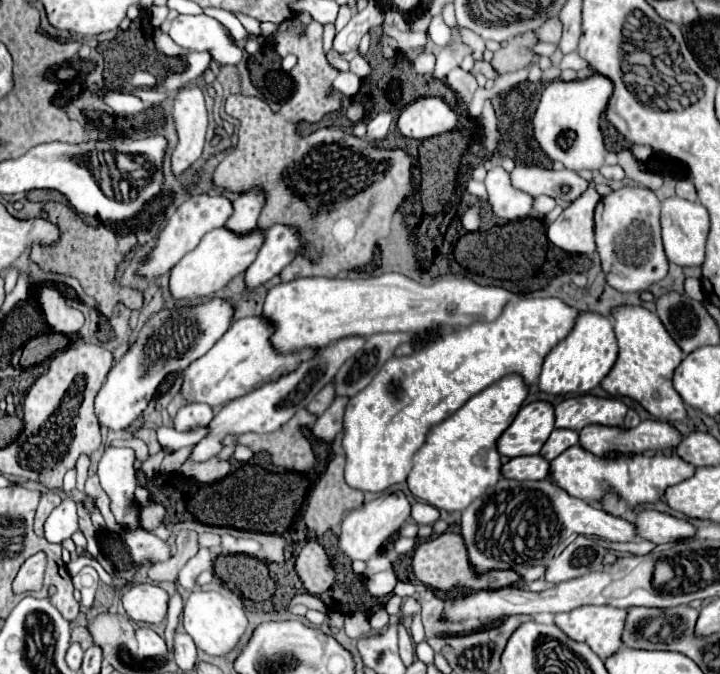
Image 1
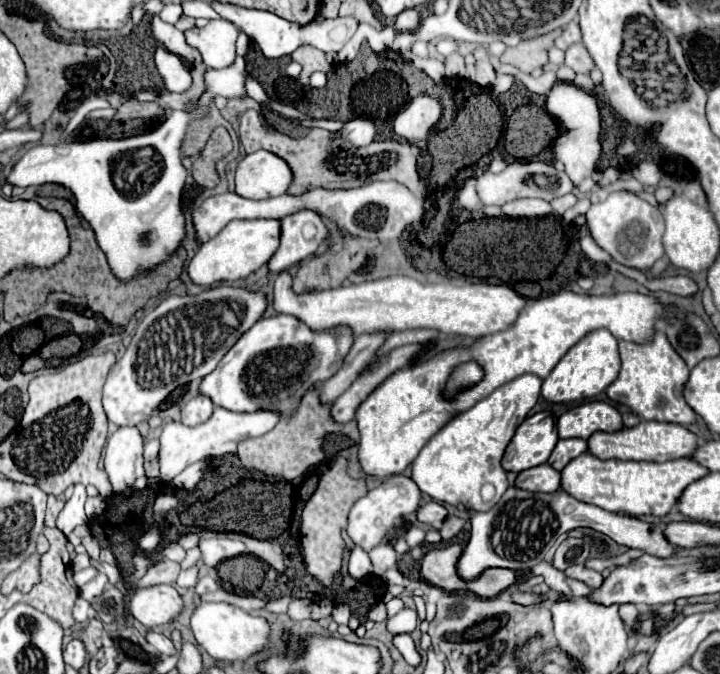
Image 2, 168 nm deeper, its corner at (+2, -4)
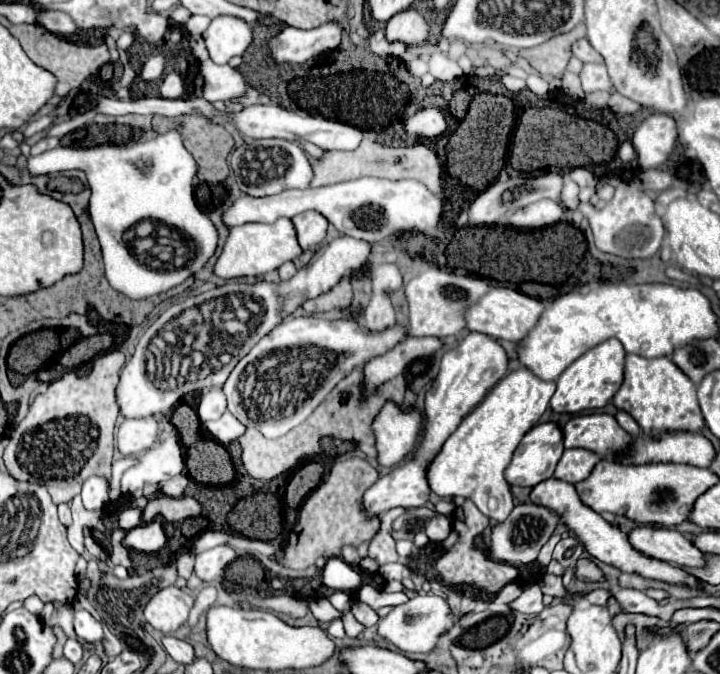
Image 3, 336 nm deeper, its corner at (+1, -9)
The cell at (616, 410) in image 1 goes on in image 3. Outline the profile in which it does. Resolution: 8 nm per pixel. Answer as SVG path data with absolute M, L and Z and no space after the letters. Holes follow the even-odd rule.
M604 412L570 418L562 428L562 434L566 448L586 448L602 458L614 458L632 442L632 436L620 428L616 418Z

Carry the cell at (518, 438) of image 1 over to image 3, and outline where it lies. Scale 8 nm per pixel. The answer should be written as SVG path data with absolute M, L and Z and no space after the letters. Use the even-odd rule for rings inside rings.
M552 422L538 424L518 444L504 476L508 484L534 486L554 474L562 452L562 430Z

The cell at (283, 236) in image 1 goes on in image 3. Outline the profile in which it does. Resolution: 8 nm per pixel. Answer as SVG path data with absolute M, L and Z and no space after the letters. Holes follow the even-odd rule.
M318 212L298 214L292 218L292 224L296 228L296 236L298 236L298 244L300 244L302 252L316 248L326 238L328 222Z

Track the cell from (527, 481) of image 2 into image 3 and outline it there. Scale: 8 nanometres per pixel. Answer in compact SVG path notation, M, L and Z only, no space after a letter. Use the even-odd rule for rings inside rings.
M548 478L548 480L544 480L544 482L540 482L540 484L536 484L536 486L532 488L530 500L532 500L534 504L540 504L540 506L546 506L546 508L558 512L558 514L562 516L562 522L582 540L582 544L584 544L584 548L588 550L588 554L590 554L592 558L604 562L604 564L616 566L616 568L620 568L620 570L624 570L624 572L636 572L636 574L640 574L640 576L644 576L644 578L670 582L670 584L686 584L686 586L696 586L696 584L700 584L696 578L690 578L690 574L686 574L682 568L678 568L678 566L674 568L672 564L666 564L666 562L662 562L662 560L654 560L654 558L648 558L648 556L636 552L636 550L630 546L626 534L624 534L620 528L608 524L600 514L596 514L594 510L590 510L588 506L584 506L584 504L580 502L580 498L578 498L578 494L576 494L576 488L574 488L574 484L570 484L570 482L562 482L562 480L558 480L558 478Z

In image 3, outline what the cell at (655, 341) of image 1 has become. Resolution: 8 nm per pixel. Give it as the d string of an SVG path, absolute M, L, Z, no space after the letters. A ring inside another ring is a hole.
M626 354L624 382L614 396L614 406L628 412L642 428L644 434L658 436L662 432L700 432L704 418L696 400L696 384L666 356L644 358Z

